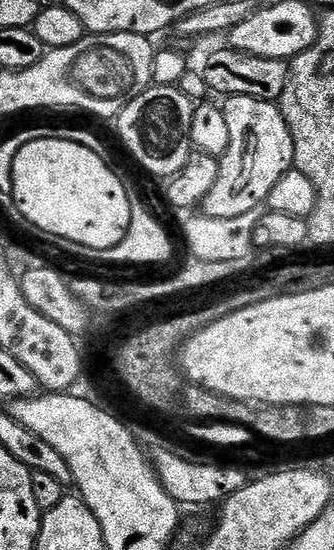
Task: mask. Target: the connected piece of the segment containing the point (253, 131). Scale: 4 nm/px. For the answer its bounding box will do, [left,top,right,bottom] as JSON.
[201,97,295,219]

